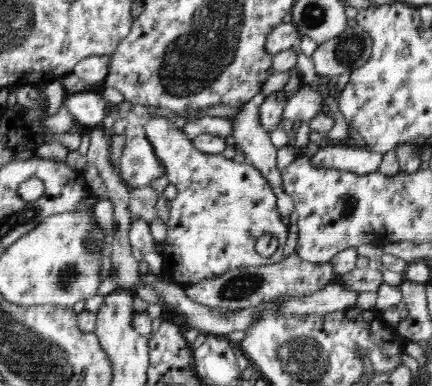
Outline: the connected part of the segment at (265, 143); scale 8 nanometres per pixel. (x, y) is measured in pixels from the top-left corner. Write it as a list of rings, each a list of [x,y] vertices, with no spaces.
[[[260,92],[250,101],[239,105],[239,112],[229,118],[234,126],[232,137],[245,154],[245,162],[260,171],[272,187],[283,188],[281,171],[276,167],[278,149],[260,121],[260,106],[266,96]]]

